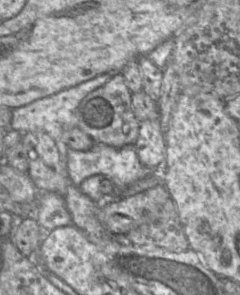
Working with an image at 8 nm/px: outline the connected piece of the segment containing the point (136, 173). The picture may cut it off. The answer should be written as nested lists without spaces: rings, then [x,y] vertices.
[[[94,143],[87,151],[74,150],[69,148],[66,157],[67,171],[70,179],[76,186],[93,175],[102,175],[108,178],[116,187],[117,198],[122,197],[122,192],[132,183],[143,179],[157,169],[150,169],[141,164],[135,145],[126,145],[121,148],[115,148],[104,143]]]

